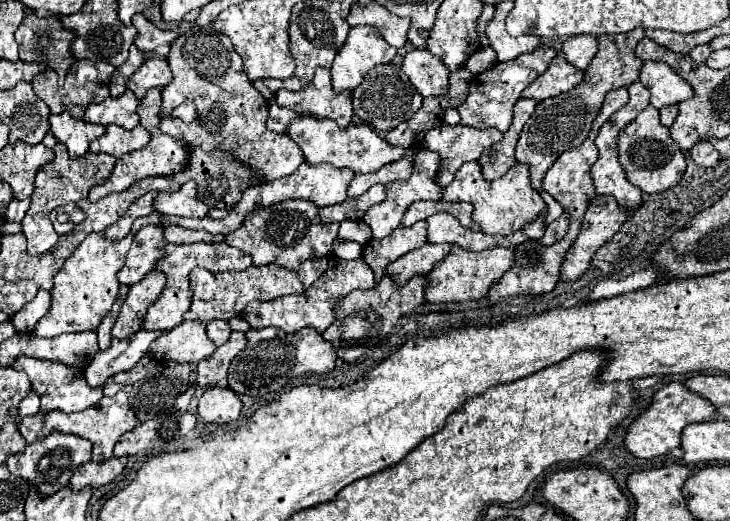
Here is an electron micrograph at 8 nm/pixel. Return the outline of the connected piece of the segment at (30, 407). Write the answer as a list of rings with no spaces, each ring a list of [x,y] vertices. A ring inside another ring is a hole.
[[[31,390],[31,392],[21,400],[21,404],[19,404],[19,418],[17,418],[17,420],[25,418],[25,416],[29,416],[29,414],[37,414],[39,410],[41,410],[39,396]]]

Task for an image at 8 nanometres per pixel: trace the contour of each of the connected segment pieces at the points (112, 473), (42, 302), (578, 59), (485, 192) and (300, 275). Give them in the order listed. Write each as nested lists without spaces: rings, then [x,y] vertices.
[[[111,458],[101,464],[85,462],[75,470],[75,474],[71,478],[71,490],[79,492],[81,488],[87,488],[87,486],[101,488],[101,486],[113,482],[123,472],[125,464],[127,464],[127,458]]]
[[[39,290],[35,300],[29,300],[13,318],[13,326],[17,328],[17,332],[31,332],[37,324],[37,320],[47,312],[49,308],[49,292],[47,290]]]
[[[575,36],[575,38],[567,38],[563,42],[561,52],[563,52],[563,56],[565,56],[565,60],[569,64],[573,64],[579,70],[587,70],[589,60],[597,52],[597,38],[595,36]]]
[[[467,162],[457,170],[455,180],[443,188],[443,202],[471,202],[475,206],[471,216],[473,222],[477,222],[483,232],[501,236],[519,230],[523,224],[531,222],[539,212],[547,208],[539,192],[529,184],[529,166],[523,162],[517,162],[505,176],[493,182],[487,182],[481,176],[481,166],[477,162]]]
[[[327,258],[307,260],[295,270],[287,270],[277,264],[269,266],[251,266],[243,272],[207,272],[205,268],[191,270],[191,308],[185,314],[185,320],[201,320],[203,324],[221,318],[231,320],[233,316],[239,316],[247,302],[251,300],[275,300],[285,294],[303,294],[327,268]]]

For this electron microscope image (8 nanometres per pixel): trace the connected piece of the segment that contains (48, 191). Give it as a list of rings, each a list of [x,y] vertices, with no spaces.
[[[61,142],[55,144],[53,152],[55,152],[55,160],[49,162],[49,164],[45,164],[43,168],[39,168],[39,172],[35,176],[35,190],[31,194],[31,206],[29,206],[27,214],[25,214],[25,218],[21,220],[23,234],[27,238],[27,252],[31,256],[37,256],[37,254],[47,252],[51,246],[55,246],[55,242],[59,238],[59,234],[55,232],[55,228],[53,228],[53,224],[49,220],[49,212],[53,208],[61,206],[61,204],[87,198],[91,186],[103,184],[111,176],[113,166],[115,166],[115,158],[109,156],[109,154],[93,154],[93,152],[87,152],[85,156],[69,158],[67,148]]]

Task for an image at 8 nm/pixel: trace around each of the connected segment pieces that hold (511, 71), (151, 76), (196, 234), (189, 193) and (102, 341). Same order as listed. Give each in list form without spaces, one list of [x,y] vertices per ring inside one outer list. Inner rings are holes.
[[[541,46],[535,52],[523,54],[515,60],[497,62],[487,72],[473,76],[473,80],[469,84],[467,100],[457,108],[457,112],[461,116],[461,124],[473,126],[473,128],[497,128],[501,132],[507,132],[511,118],[513,118],[513,104],[519,100],[521,92],[547,70],[549,62],[555,56],[557,56],[557,52],[553,48]]]
[[[147,58],[143,66],[127,80],[127,88],[133,90],[137,98],[143,98],[151,88],[163,88],[171,82],[169,64],[161,58]]]
[[[165,226],[165,240],[171,244],[195,244],[195,242],[217,242],[217,236],[205,230],[185,230],[181,226]]]
[[[193,180],[183,184],[177,192],[157,194],[157,198],[155,198],[155,212],[167,214],[167,216],[195,216],[195,218],[203,218],[209,208],[203,202],[199,202],[195,194],[197,192],[195,192],[195,182]]]
[[[121,284],[121,290],[119,290],[119,298],[115,300],[113,308],[111,308],[110,312],[107,314],[107,316],[103,318],[101,324],[96,329],[98,345],[101,350],[107,350],[107,348],[111,346],[112,342],[111,330],[115,323],[115,320],[117,319],[117,314],[115,314],[115,312],[120,312],[121,304],[123,304],[123,300],[125,300],[127,292],[129,292],[129,286]]]

